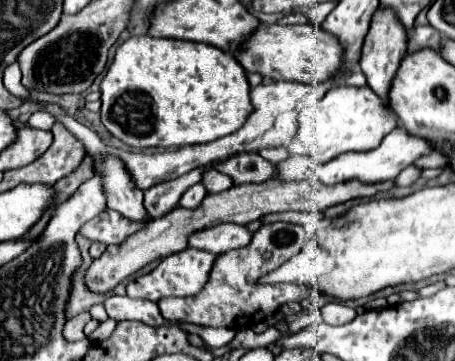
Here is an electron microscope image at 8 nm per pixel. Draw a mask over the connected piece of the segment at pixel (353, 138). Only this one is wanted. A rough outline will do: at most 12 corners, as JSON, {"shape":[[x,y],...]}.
{"shape":[[371,88],[299,106],[291,156],[325,164],[397,126]]}

